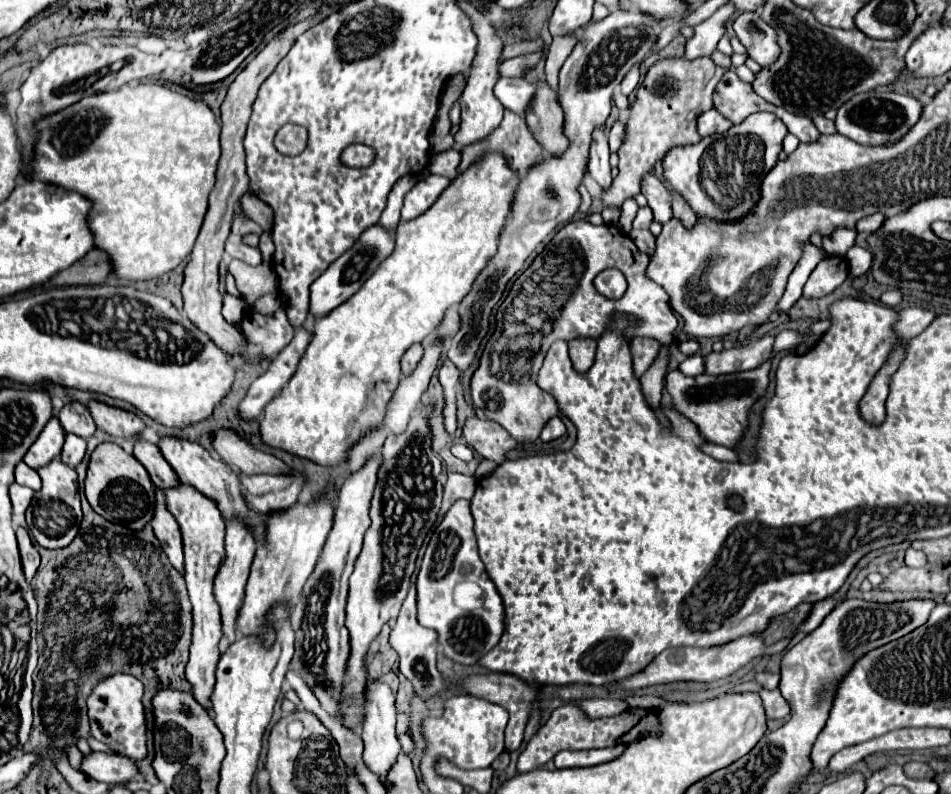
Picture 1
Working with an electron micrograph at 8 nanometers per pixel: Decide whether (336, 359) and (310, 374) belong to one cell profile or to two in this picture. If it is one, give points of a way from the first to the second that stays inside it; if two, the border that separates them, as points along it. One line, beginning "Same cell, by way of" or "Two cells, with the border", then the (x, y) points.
Same cell, by way of (319, 361)

